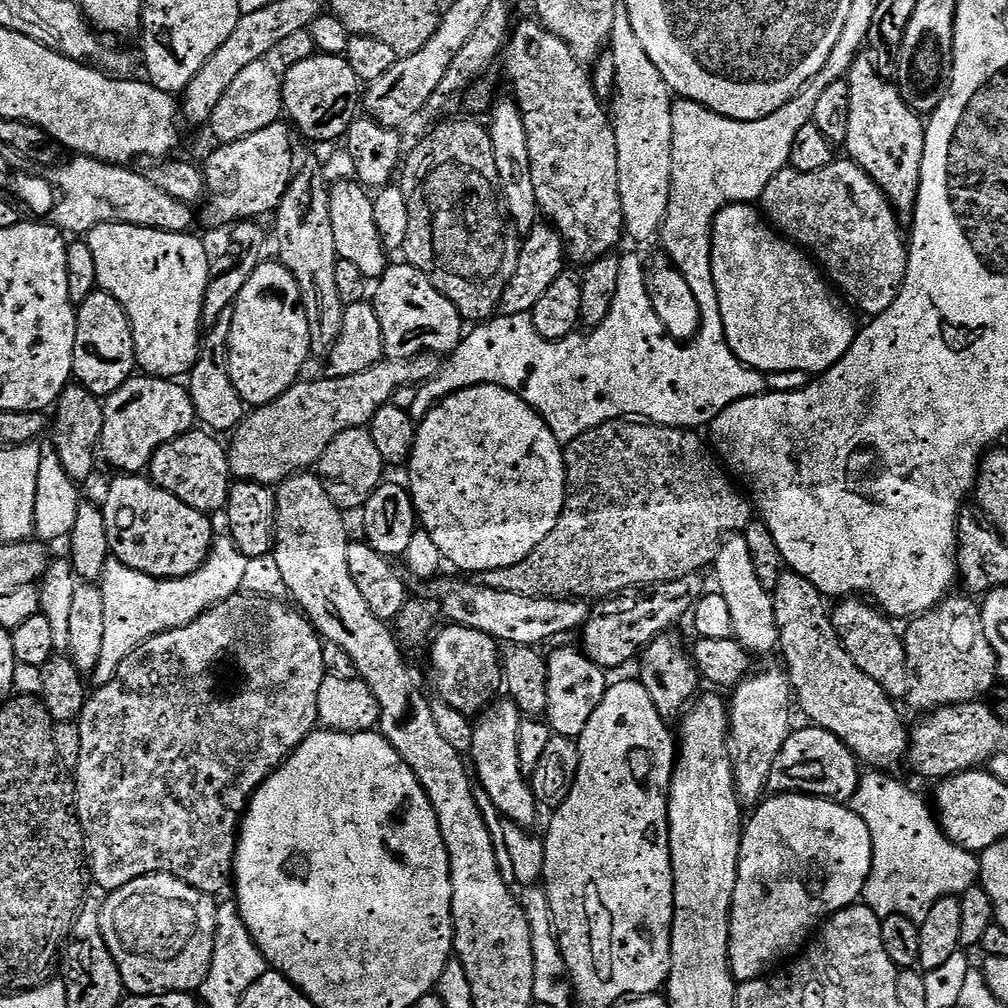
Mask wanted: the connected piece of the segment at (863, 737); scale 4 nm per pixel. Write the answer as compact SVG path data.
M784 570L778 578L777 588L771 591L774 602L775 624L779 632L779 651L783 654L789 684L796 697L797 707L817 728L830 730L863 765L874 770L892 772L909 753L909 729L900 718L892 697L888 696L874 678L859 670L846 653L834 630L829 601L810 581L798 573Z

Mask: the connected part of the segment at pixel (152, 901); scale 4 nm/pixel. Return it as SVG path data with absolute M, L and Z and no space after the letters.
M156 872L153 876L134 878L134 882L107 893L103 898L105 900L102 900L100 904L102 938L106 938L106 946L114 958L114 962L117 963L118 970L121 972L121 982L124 983L125 993L134 996L161 996L164 992L187 992L192 994L199 990L210 970L210 962L214 954L214 934L216 933L216 910L218 904L213 897L207 896L205 892L198 891L194 886L190 886L186 882L182 882L177 876L171 876L165 872Z

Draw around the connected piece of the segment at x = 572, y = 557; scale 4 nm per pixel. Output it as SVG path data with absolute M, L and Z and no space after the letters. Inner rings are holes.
M639 418L608 420L604 424L599 424L597 428L586 430L586 434L567 441L563 445L563 450L566 473L564 509L554 530L550 530L550 534L546 534L546 538L542 538L542 542L538 542L538 546L534 546L534 550L530 550L530 554L522 558L522 562L514 566L479 573L479 583L485 588L506 590L510 594L526 594L526 598L599 602L605 598L623 594L627 588L637 589L649 584L669 584L672 580L681 580L687 576L703 573L702 570L707 564L708 567L715 565L716 555L725 540L733 534L743 533L747 525L754 520L754 508L749 497L730 479L729 473L722 467L721 461L714 455L705 437L703 440L700 434L687 428L667 428L664 424L653 424Z

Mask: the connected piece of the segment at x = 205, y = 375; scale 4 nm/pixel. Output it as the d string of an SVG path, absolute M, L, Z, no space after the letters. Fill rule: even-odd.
M232 308L222 310L216 324L207 329L206 339L203 341L200 357L192 367L190 375L186 380L186 387L192 405L196 411L196 419L205 429L213 433L231 433L240 427L246 415L244 399L234 390L234 382L228 373L228 339L232 329Z

